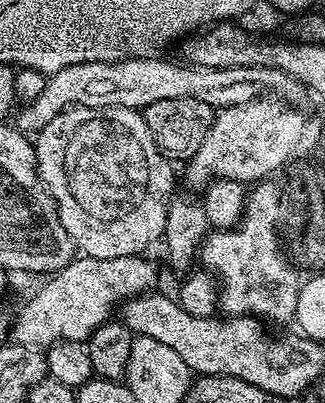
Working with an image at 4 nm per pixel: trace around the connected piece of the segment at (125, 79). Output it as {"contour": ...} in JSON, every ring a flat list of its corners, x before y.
{"contour":[[161,56,133,57,123,61,97,61,96,63,72,63,72,67,64,67,60,71,49,74,46,78,46,86,40,95,32,102,23,104,17,110,18,121,16,127,21,133,36,135,56,115,60,115,65,109,71,107,88,107,89,109,111,109,112,107,124,107,125,109,144,110,152,103,160,99,200,99,200,103,208,103,216,111,228,108,234,104,248,103,258,97,269,94,271,91,280,91,288,84,286,74,275,69,264,67,200,67,189,63,177,65,174,61,162,61]]}

